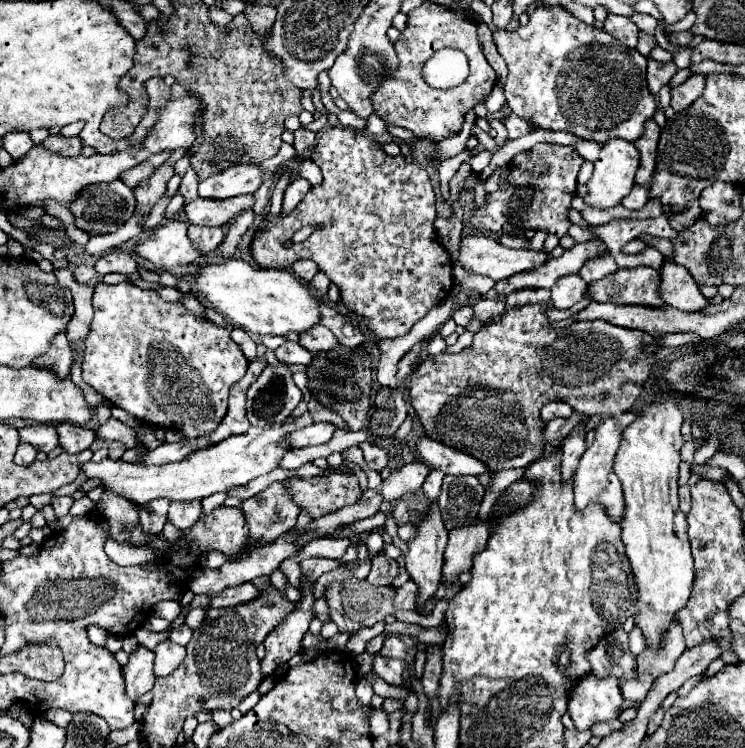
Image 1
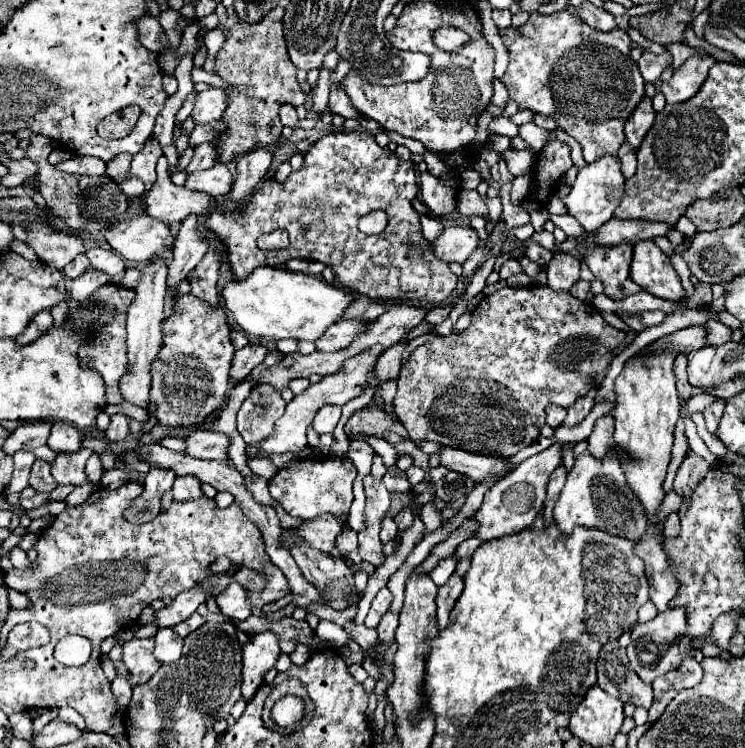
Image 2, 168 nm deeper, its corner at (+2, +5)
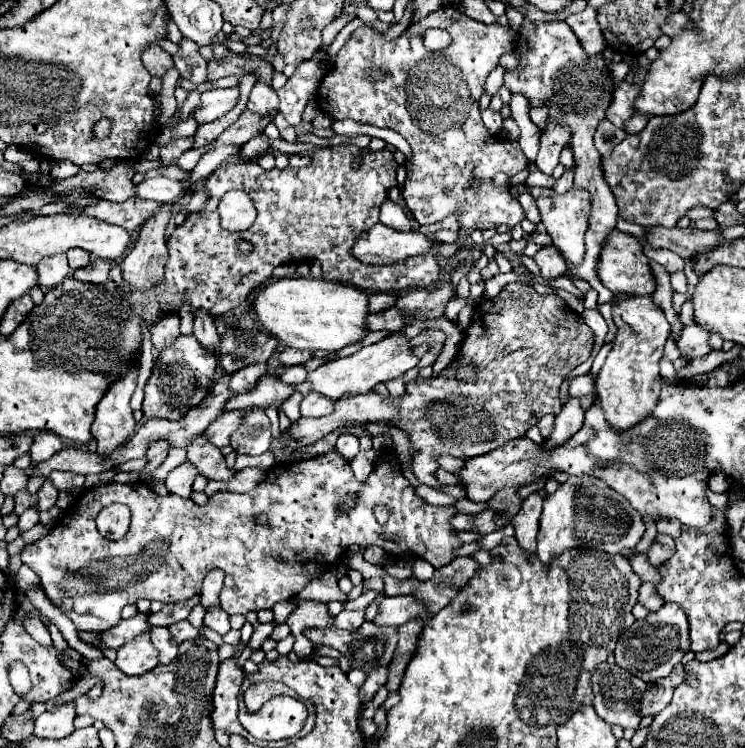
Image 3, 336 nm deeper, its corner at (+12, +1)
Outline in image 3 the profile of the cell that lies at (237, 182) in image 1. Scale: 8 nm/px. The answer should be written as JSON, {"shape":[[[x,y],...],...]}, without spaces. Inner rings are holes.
{"shape":[[[168,177],[144,179],[142,183],[136,185],[136,197],[160,201],[160,203],[180,201],[190,193],[188,189],[184,189],[182,183],[184,183],[184,179],[168,179]]]}

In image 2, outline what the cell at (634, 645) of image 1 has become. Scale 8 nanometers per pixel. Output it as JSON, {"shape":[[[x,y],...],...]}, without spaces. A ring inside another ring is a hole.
{"shape":[[[646,601],[642,607],[640,607],[640,611],[638,611],[638,623],[646,623],[646,621],[650,621],[650,619],[654,619],[656,617],[656,607],[654,607],[654,603],[650,603],[650,601]]]}

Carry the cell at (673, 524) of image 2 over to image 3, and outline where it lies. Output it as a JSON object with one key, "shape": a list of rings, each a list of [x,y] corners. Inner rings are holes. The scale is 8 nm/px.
{"shape":[[[663,536],[665,540],[663,543],[660,541],[653,542],[650,546],[647,556],[649,562],[653,566],[659,566],[674,554],[675,552],[675,542],[670,536]]]}

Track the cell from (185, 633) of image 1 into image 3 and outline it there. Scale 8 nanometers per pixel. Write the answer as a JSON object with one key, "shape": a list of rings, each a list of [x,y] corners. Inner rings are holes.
{"shape":[[[178,621],[178,623],[170,625],[168,629],[170,629],[170,633],[172,633],[176,643],[182,643],[182,641],[188,641],[188,639],[196,639],[200,635],[198,629],[190,625],[190,621]]]}

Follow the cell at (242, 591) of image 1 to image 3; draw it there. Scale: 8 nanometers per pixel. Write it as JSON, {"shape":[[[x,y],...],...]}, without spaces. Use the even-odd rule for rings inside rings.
{"shape":[[[212,607],[206,611],[204,623],[214,629],[220,635],[226,635],[230,631],[230,621],[228,621],[228,613],[222,607]]]}

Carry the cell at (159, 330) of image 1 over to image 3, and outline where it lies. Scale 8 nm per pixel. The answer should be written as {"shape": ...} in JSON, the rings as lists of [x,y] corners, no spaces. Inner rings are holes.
{"shape":[[[180,335],[168,349],[160,353],[156,359],[156,367],[144,387],[144,415],[148,419],[168,419],[178,421],[184,417],[192,407],[198,407],[208,389],[214,383],[218,371],[218,355],[206,349],[194,335]]]}

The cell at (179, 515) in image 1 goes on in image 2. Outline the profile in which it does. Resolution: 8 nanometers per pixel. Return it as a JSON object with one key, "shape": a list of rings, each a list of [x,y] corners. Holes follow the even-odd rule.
{"shape":[[[182,475],[182,477],[176,477],[176,479],[174,479],[174,487],[172,487],[174,499],[176,499],[176,501],[198,499],[198,497],[202,495],[200,485],[202,485],[202,483],[198,483],[198,479],[194,479],[194,475]]]}

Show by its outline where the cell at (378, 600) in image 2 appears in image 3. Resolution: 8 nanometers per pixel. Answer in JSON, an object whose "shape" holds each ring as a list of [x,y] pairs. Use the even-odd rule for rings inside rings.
{"shape":[[[342,611],[340,615],[336,615],[336,627],[346,631],[356,631],[366,621],[364,617],[366,617],[366,611]]]}

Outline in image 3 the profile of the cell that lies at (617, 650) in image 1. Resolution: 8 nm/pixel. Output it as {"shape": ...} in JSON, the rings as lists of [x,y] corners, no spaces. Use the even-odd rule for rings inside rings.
{"shape":[[[600,663],[592,675],[594,709],[610,725],[638,729],[638,703],[646,687],[640,679],[624,679],[618,665]]]}

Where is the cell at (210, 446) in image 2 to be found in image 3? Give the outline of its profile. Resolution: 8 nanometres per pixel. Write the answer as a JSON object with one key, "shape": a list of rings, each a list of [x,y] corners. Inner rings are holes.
{"shape":[[[252,407],[248,409],[240,409],[240,411],[226,411],[220,419],[216,419],[216,423],[212,423],[212,427],[208,427],[208,431],[204,433],[204,437],[216,445],[218,449],[230,445],[230,435],[236,431],[236,427],[240,425],[240,419],[246,411],[250,411]]]}

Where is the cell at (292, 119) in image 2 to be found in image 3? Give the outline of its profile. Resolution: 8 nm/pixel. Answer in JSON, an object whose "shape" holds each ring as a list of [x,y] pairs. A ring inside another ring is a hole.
{"shape":[[[256,83],[252,87],[250,99],[248,99],[248,109],[258,113],[258,115],[270,115],[274,117],[278,113],[278,95],[274,89],[264,87],[262,83]]]}

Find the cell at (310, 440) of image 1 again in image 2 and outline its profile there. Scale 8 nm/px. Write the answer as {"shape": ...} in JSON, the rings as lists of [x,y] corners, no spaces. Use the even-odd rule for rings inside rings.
{"shape":[[[328,405],[328,407],[322,407],[318,411],[318,415],[314,417],[314,429],[318,435],[322,433],[332,433],[336,423],[340,419],[340,407],[334,407],[334,405]]]}

